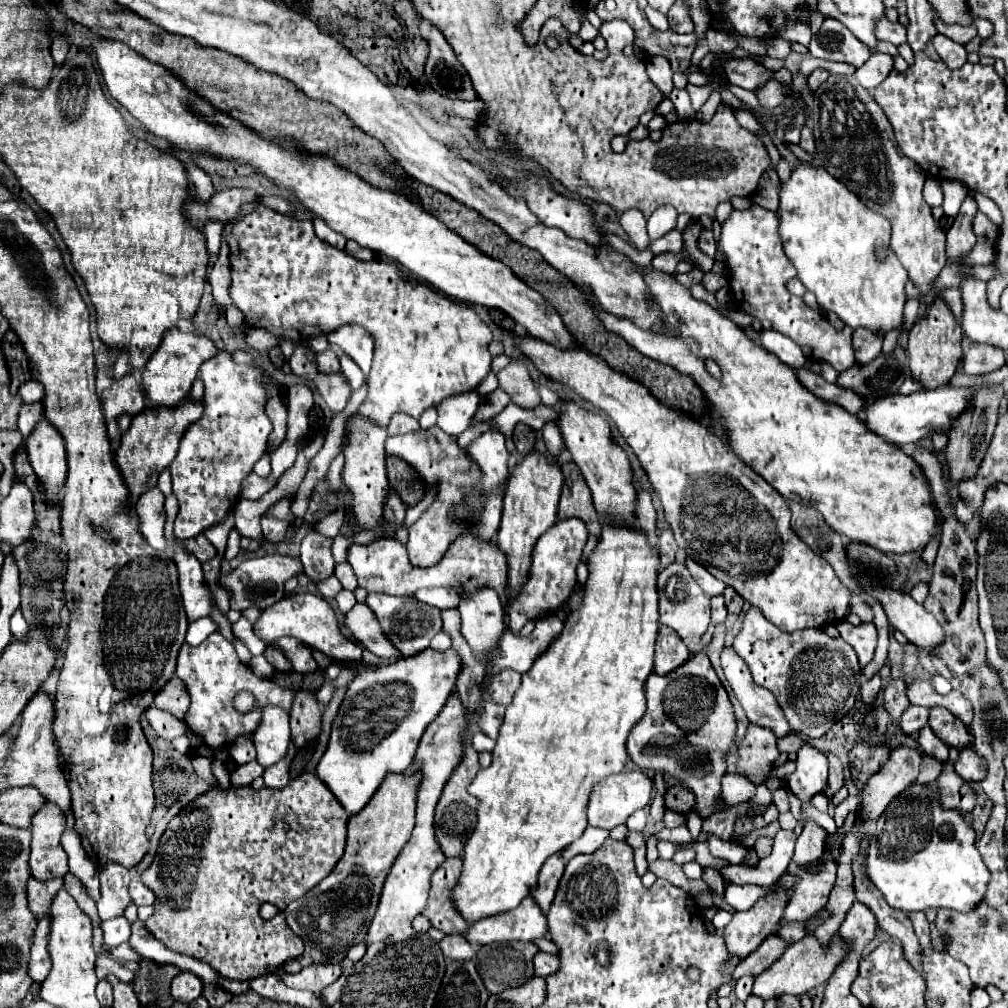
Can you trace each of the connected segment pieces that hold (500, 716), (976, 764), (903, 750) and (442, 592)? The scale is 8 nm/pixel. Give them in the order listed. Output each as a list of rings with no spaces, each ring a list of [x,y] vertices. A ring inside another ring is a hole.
[[[486,700],[484,706],[482,706],[482,712],[480,712],[480,720],[478,720],[478,726],[480,730],[490,736],[490,738],[498,738],[498,730],[500,730],[500,722],[504,720],[504,706],[492,702],[492,700]]]
[[[966,746],[964,750],[960,750],[954,766],[964,780],[974,780],[974,782],[980,782],[986,772],[986,760],[980,758],[972,746]]]
[[[900,746],[890,754],[892,756],[888,756],[888,764],[884,764],[878,774],[870,776],[870,780],[862,788],[862,812],[856,814],[858,818],[862,818],[862,824],[878,820],[888,804],[908,786],[912,786],[918,776],[918,766],[922,758],[916,748]]]
[[[422,588],[414,596],[420,598],[422,602],[426,602],[426,604],[438,606],[440,610],[444,610],[444,608],[456,608],[458,602],[460,602],[460,592],[452,590],[452,588],[434,588],[434,590]]]

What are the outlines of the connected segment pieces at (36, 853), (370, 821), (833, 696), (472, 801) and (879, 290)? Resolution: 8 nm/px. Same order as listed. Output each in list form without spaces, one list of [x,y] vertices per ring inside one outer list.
[[[44,804],[32,818],[32,854],[30,868],[32,876],[38,880],[62,878],[68,874],[68,856],[60,844],[62,832],[66,828],[64,814],[52,806]]]
[[[414,772],[410,776],[388,774],[386,780],[382,782],[382,786],[378,788],[378,792],[374,794],[374,798],[368,802],[368,806],[360,814],[350,818],[346,850],[344,850],[344,856],[340,858],[340,862],[336,864],[336,868],[332,870],[332,874],[328,874],[320,884],[316,884],[312,890],[308,890],[308,894],[290,902],[288,908],[284,910],[288,926],[304,940],[304,954],[298,960],[302,966],[340,964],[346,958],[348,950],[354,944],[364,940],[374,912],[358,912],[358,906],[346,904],[344,894],[358,894],[362,890],[362,886],[372,886],[372,894],[382,894],[382,886],[388,876],[388,870],[394,864],[394,860],[398,858],[404,844],[408,842],[412,828],[414,828],[414,808],[416,808],[416,788],[418,788],[416,782],[418,782],[418,772]]]
[[[752,606],[744,616],[742,630],[732,648],[748,664],[754,682],[776,696],[792,730],[806,738],[824,736],[856,704],[864,680],[858,656],[848,642],[830,638],[822,628],[788,634],[766,620],[760,608]]]
[[[472,730],[466,736],[464,758],[462,758],[460,766],[456,768],[456,772],[452,772],[450,780],[446,782],[446,786],[442,790],[442,796],[440,796],[440,802],[436,806],[436,838],[438,838],[438,842],[440,842],[440,846],[442,846],[446,856],[460,856],[462,850],[464,850],[466,840],[472,834],[472,828],[476,826],[476,806],[478,806],[478,800],[474,796],[470,796],[466,788],[474,780],[474,776],[478,774],[480,764],[478,764],[478,752],[472,748],[470,738],[472,738]]]
[[[798,162],[786,182],[780,180],[780,206],[778,206],[778,234],[786,256],[794,264],[802,284],[816,294],[824,310],[832,310],[840,320],[852,328],[866,326],[874,332],[888,332],[902,324],[902,310],[906,302],[904,284],[908,274],[890,248],[890,222],[888,218],[872,212],[856,194],[842,182],[828,174],[822,166]]]

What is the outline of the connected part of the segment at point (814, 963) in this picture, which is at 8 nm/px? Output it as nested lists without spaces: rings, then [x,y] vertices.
[[[808,936],[800,942],[794,942],[786,948],[786,952],[770,966],[766,968],[762,974],[756,976],[754,980],[754,988],[752,994],[762,998],[764,1002],[780,998],[782,994],[794,994],[794,996],[802,996],[810,990],[814,990],[820,984],[826,984],[828,976],[832,974],[832,970],[840,964],[840,960],[844,958],[844,954],[848,952],[848,946],[844,944],[844,940],[840,936],[836,936],[828,948],[820,946],[820,942],[814,936]]]

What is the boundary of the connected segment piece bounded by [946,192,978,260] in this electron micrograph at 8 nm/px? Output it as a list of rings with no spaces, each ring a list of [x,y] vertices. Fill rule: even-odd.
[[[968,192],[952,228],[946,232],[946,254],[950,260],[960,258],[974,248],[976,234],[972,230],[972,218],[976,212],[978,212],[978,206],[976,206],[974,194]]]

